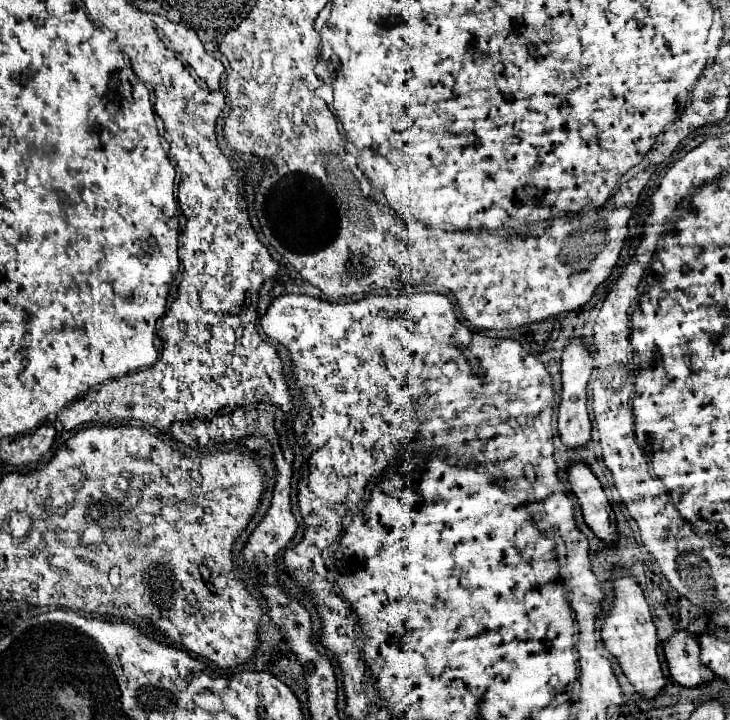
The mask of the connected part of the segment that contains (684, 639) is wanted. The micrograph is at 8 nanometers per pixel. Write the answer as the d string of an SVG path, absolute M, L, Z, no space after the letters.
M676 632L666 644L666 662L672 678L684 688L698 688L714 680L714 672L700 662L700 646L694 636Z

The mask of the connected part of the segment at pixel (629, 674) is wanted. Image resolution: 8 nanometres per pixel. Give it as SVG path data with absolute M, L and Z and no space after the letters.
M620 576L614 580L614 608L608 616L604 616L604 628L602 628L602 642L606 650L618 660L620 670L630 680L630 684L636 688L636 692L644 700L654 700L660 696L660 692L666 688L666 678L660 668L658 660L658 636L656 626L650 616L650 608L644 600L642 588L636 584L634 578Z

